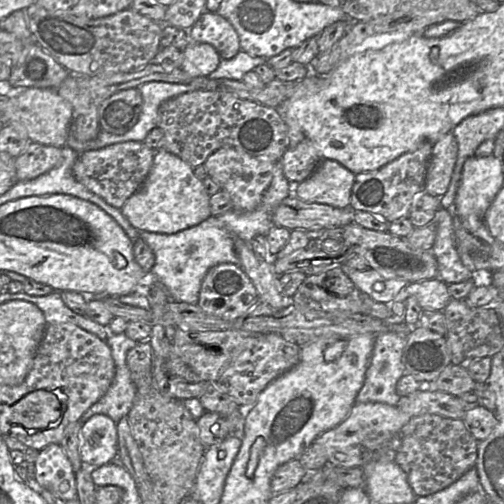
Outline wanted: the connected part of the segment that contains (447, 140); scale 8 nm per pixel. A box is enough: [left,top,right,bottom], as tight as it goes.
[425,132,458,198]

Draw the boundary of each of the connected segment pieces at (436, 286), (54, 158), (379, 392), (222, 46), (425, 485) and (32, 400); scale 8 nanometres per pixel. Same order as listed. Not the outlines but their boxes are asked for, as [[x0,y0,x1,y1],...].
[[394,278,451,311],[15,142,62,181],[355,332,407,406],[187,10,241,60],[394,414,478,497],[11,389,60,430]]

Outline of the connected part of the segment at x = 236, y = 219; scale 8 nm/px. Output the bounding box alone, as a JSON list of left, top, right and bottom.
[139,159,294,304]

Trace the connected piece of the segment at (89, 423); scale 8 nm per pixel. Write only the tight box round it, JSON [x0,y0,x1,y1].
[80,414,117,466]

